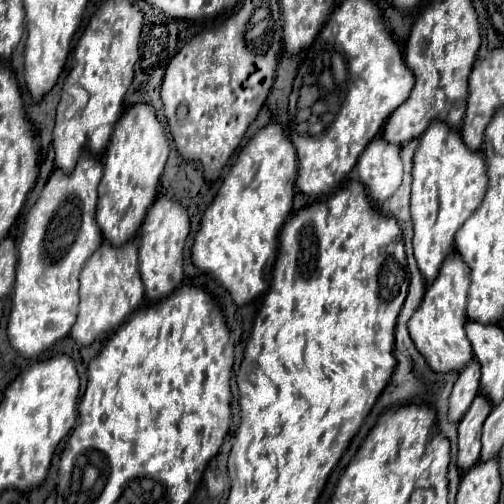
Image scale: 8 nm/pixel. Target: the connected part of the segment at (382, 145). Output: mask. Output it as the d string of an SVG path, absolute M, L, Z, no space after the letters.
M375 137L357 161L359 179L375 203L389 199L401 185L403 163L399 151L401 147L389 145L381 137Z

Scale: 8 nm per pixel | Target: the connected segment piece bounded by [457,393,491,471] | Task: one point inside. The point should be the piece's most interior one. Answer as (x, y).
(469, 431)

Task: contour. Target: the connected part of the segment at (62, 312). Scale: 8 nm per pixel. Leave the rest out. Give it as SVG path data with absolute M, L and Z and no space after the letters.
M83 149L71 173L65 175L61 169L51 173L39 199L27 213L23 235L19 239L17 277L7 323L9 343L23 357L35 357L49 349L57 339L67 337L77 319L81 267L103 243L95 219L101 175L101 159Z

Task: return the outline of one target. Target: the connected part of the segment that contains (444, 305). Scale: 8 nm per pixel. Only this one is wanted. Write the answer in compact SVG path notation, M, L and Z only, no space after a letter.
M451 253L441 269L435 281L427 287L421 305L409 319L409 335L415 343L417 351L425 357L429 367L437 373L445 371L459 371L473 359L473 351L469 347L469 341L465 339L465 319L467 319L467 287L471 283L471 271L469 265L461 259L459 253Z

